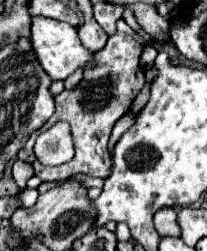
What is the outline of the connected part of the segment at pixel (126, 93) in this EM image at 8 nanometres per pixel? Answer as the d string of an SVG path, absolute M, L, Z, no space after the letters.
M118 20L118 30L114 36L108 38L106 46L94 52L92 62L84 68L82 80L76 88L64 90L54 96L56 112L52 118L40 128L40 132L48 130L54 122L64 120L72 128L72 140L74 140L74 150L76 150L76 162L68 162L56 168L42 166L36 162L30 144L34 142L34 136L28 140L28 144L18 152L18 158L24 162L30 162L34 166L34 176L38 176L44 182L60 182L76 174L86 174L86 176L108 176L112 172L112 160L108 156L106 144L110 138L110 132L114 124L128 112L132 100L144 86L144 70L140 66L140 52L144 50L144 40L124 22Z

